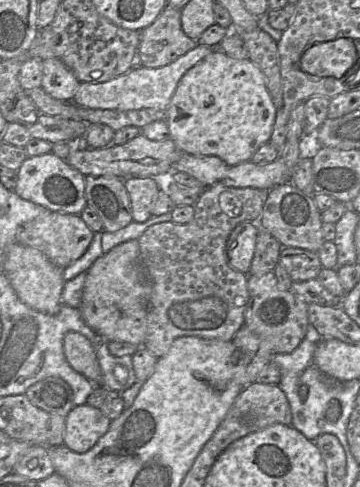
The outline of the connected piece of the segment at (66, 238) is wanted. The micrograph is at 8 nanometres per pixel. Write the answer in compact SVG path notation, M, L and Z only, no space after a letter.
M49 211L22 224L16 232L16 241L41 250L55 265L65 268L88 249L94 232L86 225L79 214Z

